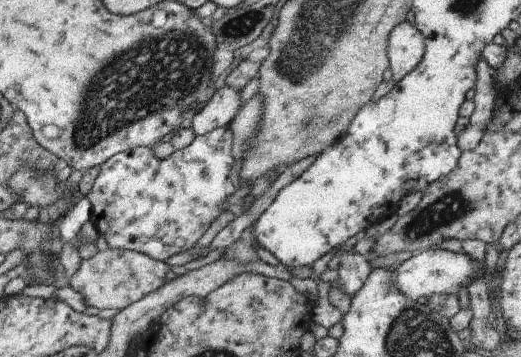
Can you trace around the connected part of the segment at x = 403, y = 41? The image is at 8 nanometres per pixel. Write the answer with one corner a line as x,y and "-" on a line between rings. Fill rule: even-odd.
403,21
393,29
393,37
389,37
389,69
391,81
385,81
373,93
371,103
381,99
404,75
407,75
421,60
424,52
424,41
420,30
411,23

